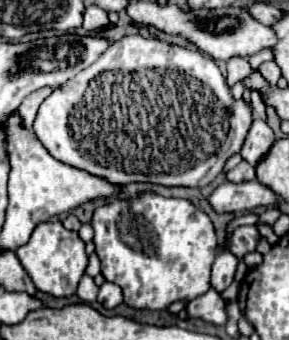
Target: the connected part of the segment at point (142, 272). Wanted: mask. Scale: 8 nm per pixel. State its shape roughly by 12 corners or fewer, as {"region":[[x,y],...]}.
{"region":[[186,199],[92,217],[102,275],[136,309],[210,289],[218,237]]}

